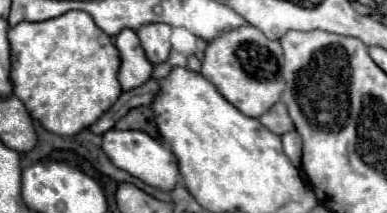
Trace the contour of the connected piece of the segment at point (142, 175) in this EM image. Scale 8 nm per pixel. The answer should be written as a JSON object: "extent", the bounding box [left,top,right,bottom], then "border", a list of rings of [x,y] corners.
{"extent":[103,129,179,189],"border":[[[109,129],[103,135],[103,151],[111,159],[111,163],[123,171],[129,171],[133,177],[145,181],[157,189],[173,189],[179,183],[179,167],[171,149],[165,149],[163,143],[153,139],[149,133],[135,129]]]}

